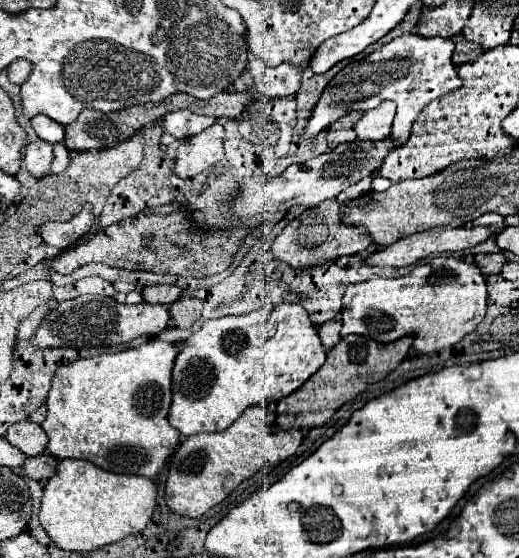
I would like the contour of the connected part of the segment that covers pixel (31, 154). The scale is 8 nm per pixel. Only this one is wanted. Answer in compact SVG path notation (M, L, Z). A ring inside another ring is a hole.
M31 142L25 146L25 166L35 178L45 178L51 174L51 164L53 164L53 150L51 144L47 142Z

